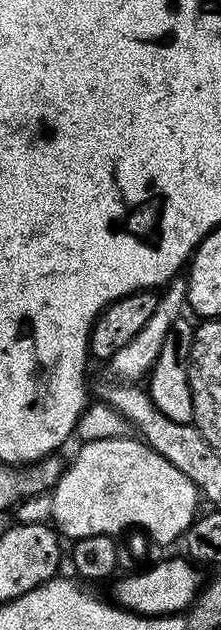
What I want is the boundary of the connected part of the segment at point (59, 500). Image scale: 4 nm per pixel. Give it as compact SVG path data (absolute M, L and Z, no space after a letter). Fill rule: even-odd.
M137 438L129 439L82 443L77 457L70 464L68 461L59 482L52 490L54 508L51 520L62 537L75 541L95 534L113 536L124 528L142 528L155 543L173 544L176 540L178 543L191 527L199 512L199 493L195 485L187 478L187 474L175 470L167 458L163 458L148 444Z

